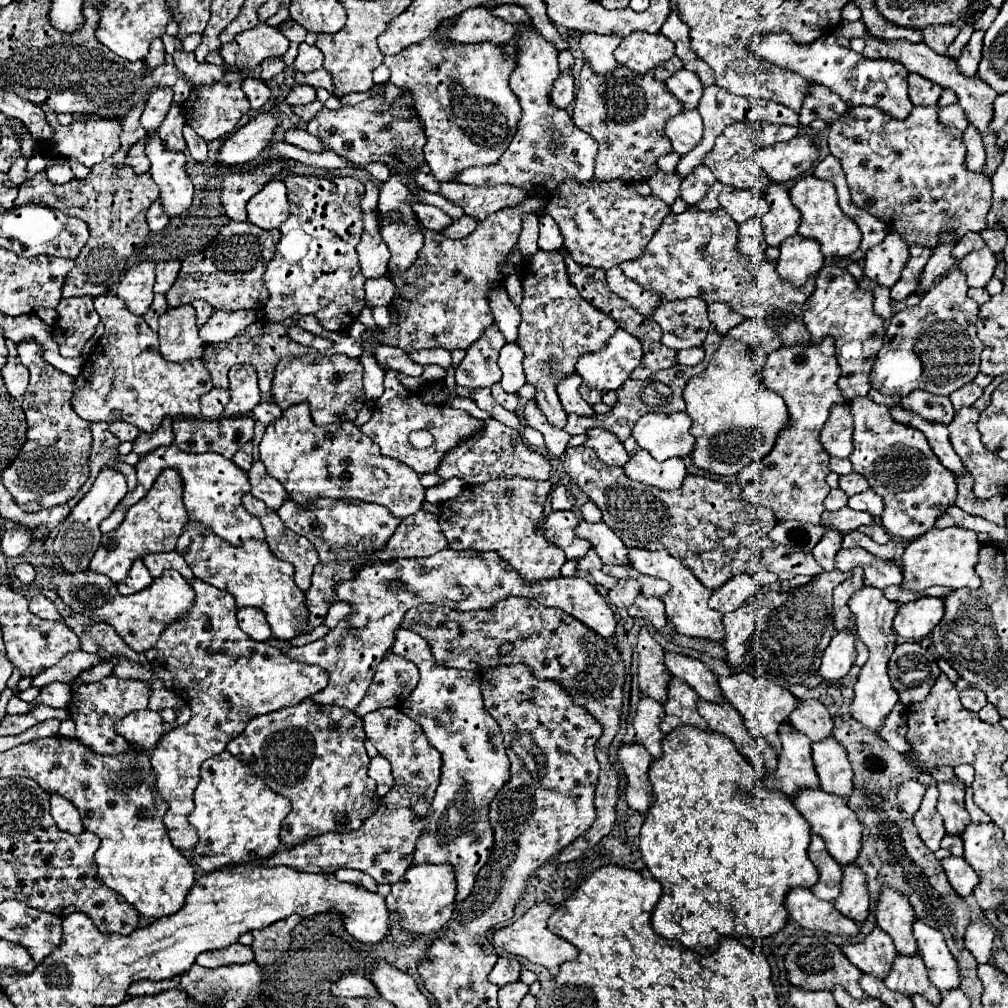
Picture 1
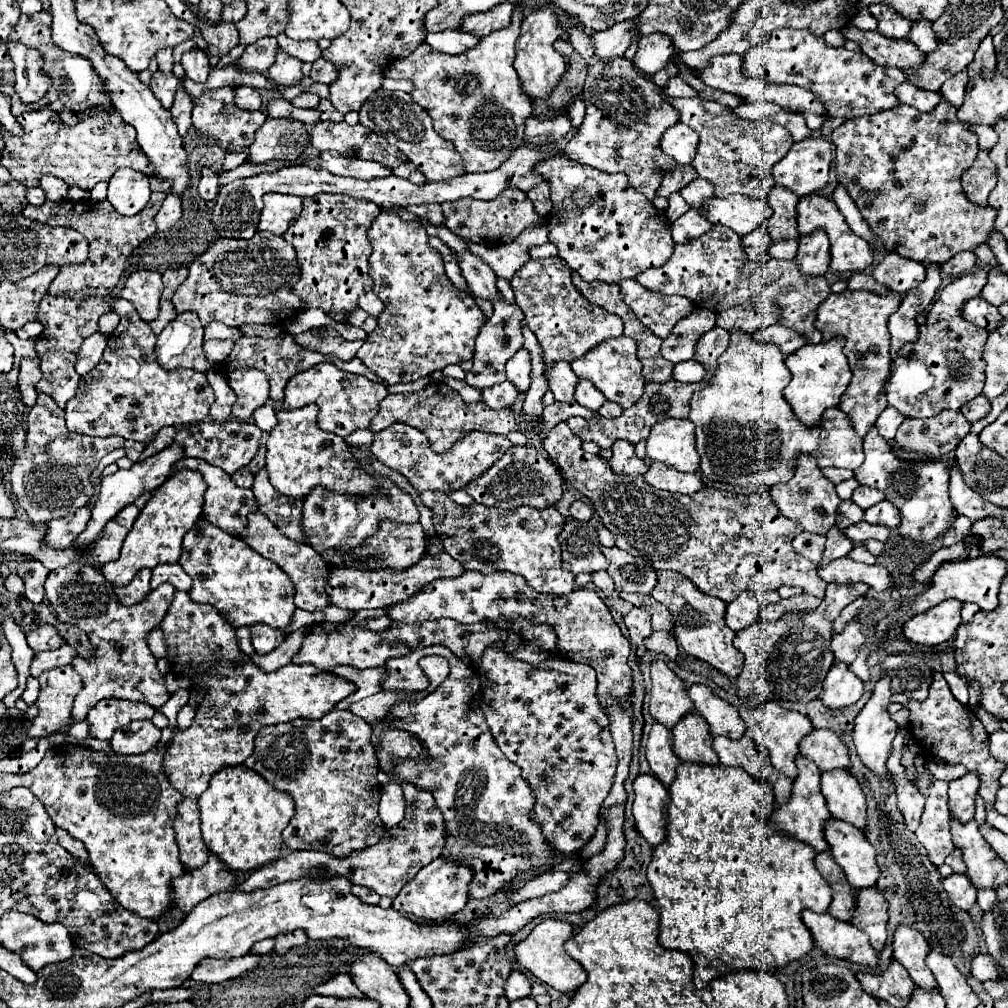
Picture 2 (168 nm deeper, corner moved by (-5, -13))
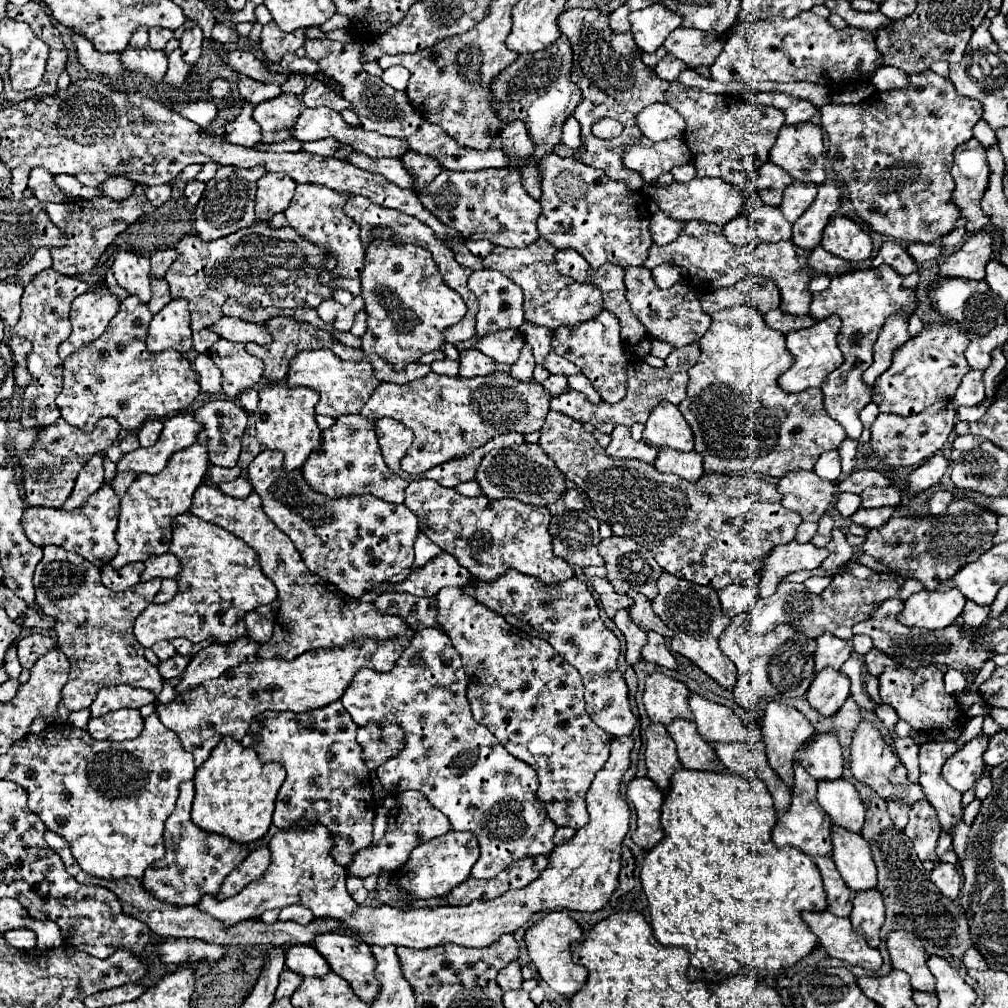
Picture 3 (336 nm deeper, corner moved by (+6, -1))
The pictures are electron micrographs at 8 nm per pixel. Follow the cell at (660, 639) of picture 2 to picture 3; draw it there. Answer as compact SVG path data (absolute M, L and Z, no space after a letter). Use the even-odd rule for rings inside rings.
M647 632L647 636L649 638L647 638L647 644L641 650L641 656L647 662L655 662L655 664L659 664L663 668L675 668L677 662L673 658L671 650L667 648L667 640L657 632Z

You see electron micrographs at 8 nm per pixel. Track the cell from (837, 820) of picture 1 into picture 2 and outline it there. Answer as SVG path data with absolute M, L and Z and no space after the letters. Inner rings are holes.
M830 818L824 834L830 844L832 858L844 870L848 882L856 890L874 888L880 868L876 864L876 848L864 838L864 832L848 822Z

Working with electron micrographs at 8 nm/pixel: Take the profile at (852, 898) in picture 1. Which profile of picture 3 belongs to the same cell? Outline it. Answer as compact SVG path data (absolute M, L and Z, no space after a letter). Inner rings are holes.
M873 890L857 892L853 898L853 910L849 916L857 934L861 934L869 946L879 946L879 928L885 920L885 906L881 894Z

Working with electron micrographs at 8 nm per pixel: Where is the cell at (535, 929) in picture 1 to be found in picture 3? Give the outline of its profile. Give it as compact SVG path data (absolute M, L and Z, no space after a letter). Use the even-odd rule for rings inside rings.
M547 912L547 916L543 916L541 920L537 920L527 932L525 932L525 944L527 944L527 952L531 962L535 964L539 976L559 994L563 996L573 996L585 982L587 978L587 970L585 966L579 966L571 960L571 952L569 946L577 940L583 938L583 930L579 928L579 924L569 918L567 912Z

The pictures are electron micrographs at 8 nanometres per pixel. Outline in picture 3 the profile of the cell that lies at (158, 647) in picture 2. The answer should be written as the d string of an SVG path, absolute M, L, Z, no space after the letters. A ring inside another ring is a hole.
M191 512L175 518L169 552L181 562L181 572L177 574L179 594L167 604L147 606L135 618L133 634L145 648L179 636L193 644L205 638L213 638L213 642L231 642L233 638L248 636L245 614L257 606L271 604L277 598L277 588L263 574L257 552L241 538Z

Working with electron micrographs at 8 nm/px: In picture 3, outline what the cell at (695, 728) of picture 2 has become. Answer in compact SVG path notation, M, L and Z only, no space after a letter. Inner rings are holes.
M675 718L667 726L667 732L675 740L679 762L685 768L691 768L691 770L701 768L701 770L713 770L713 772L723 772L725 770L725 766L721 766L719 758L715 756L715 750L697 732L695 722L685 720L685 718Z

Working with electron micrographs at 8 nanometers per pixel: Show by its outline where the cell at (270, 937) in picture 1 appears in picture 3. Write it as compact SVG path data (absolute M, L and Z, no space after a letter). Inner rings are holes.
M289 906L285 910L281 910L279 920L293 920L297 924L309 924L313 920L313 914L309 914L309 910L305 910L305 906Z

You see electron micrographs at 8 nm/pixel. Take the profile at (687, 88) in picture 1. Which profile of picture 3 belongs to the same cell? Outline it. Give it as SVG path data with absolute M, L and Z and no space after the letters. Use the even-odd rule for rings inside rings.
M667 54L667 56L655 66L655 74L657 74L661 80L675 82L677 76L679 76L685 68L687 68L687 66L685 66L681 60L677 60L677 58L673 58L671 54Z

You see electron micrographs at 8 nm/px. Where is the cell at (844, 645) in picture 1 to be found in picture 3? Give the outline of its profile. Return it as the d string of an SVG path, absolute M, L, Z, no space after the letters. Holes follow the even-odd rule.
M825 668L815 674L805 698L819 714L835 714L849 696L849 678L841 670Z

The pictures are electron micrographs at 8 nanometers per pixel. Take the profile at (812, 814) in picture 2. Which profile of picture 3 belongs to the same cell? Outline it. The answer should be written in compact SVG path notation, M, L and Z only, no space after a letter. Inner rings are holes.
M799 762L793 764L793 770L795 770L795 784L791 790L791 806L789 810L777 816L777 822L771 830L771 840L779 848L795 846L809 856L829 856L831 854L831 838L829 838L831 818L817 802L817 780L813 780L811 774Z

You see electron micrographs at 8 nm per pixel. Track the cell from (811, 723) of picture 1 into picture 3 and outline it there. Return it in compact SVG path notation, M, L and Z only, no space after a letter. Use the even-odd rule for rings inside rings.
M831 732L815 734L807 746L795 752L795 760L803 764L815 780L835 780L843 776L841 746Z

